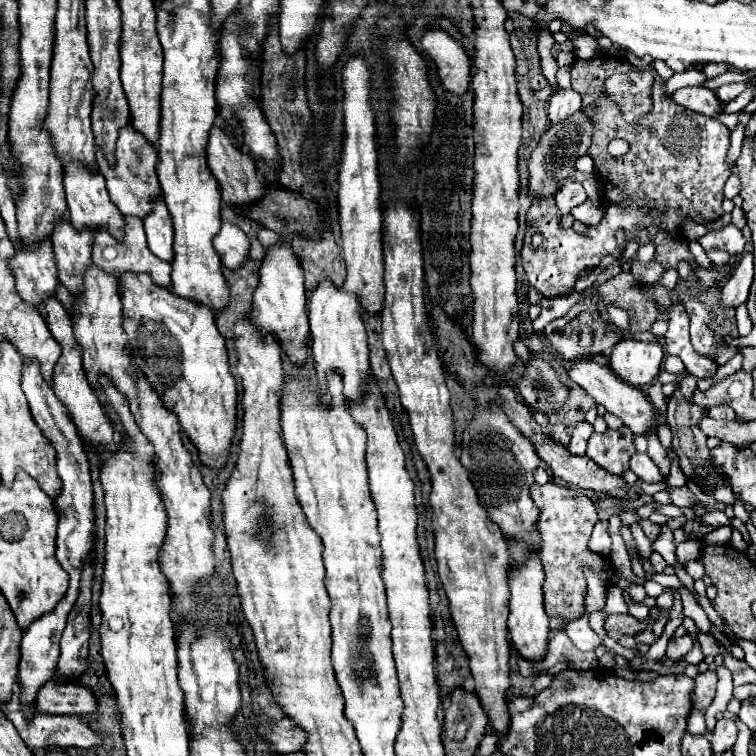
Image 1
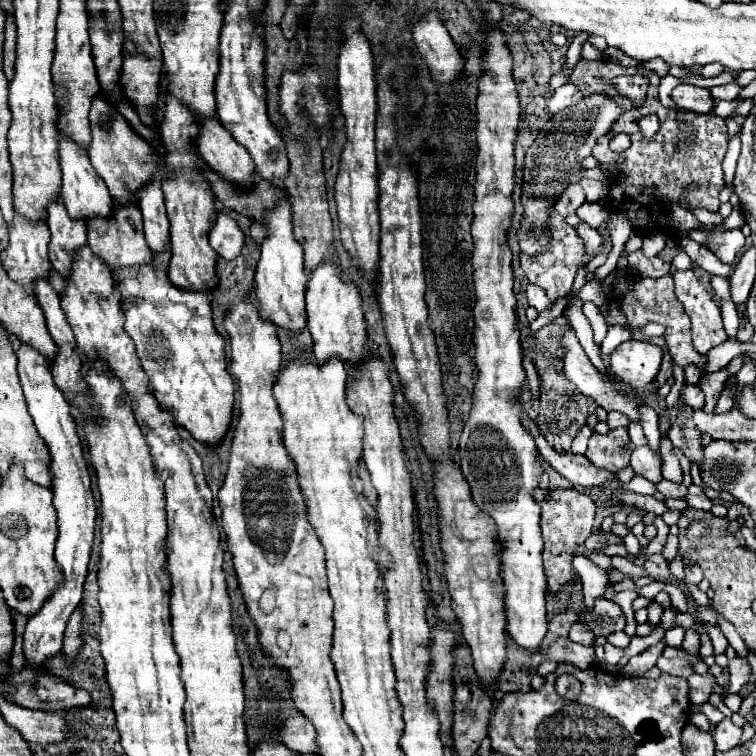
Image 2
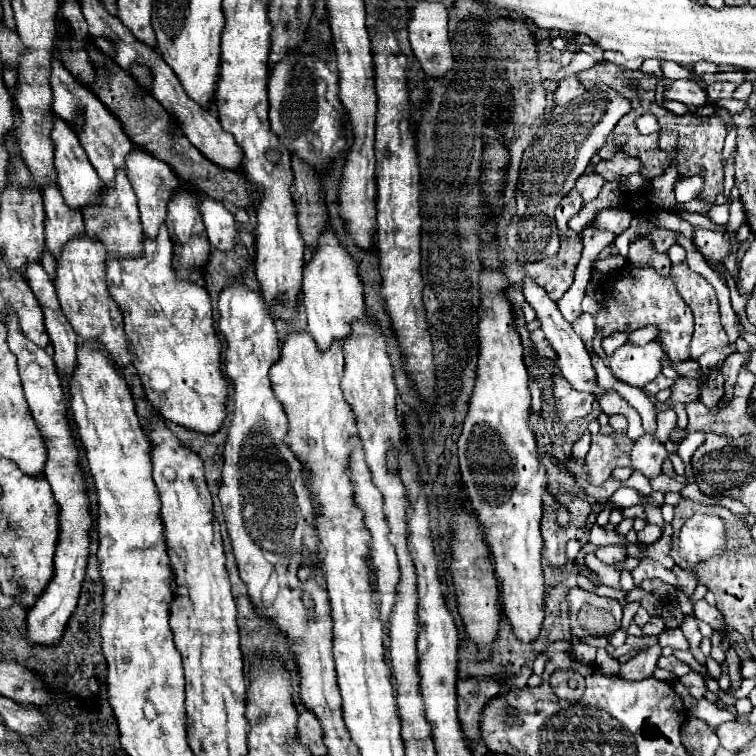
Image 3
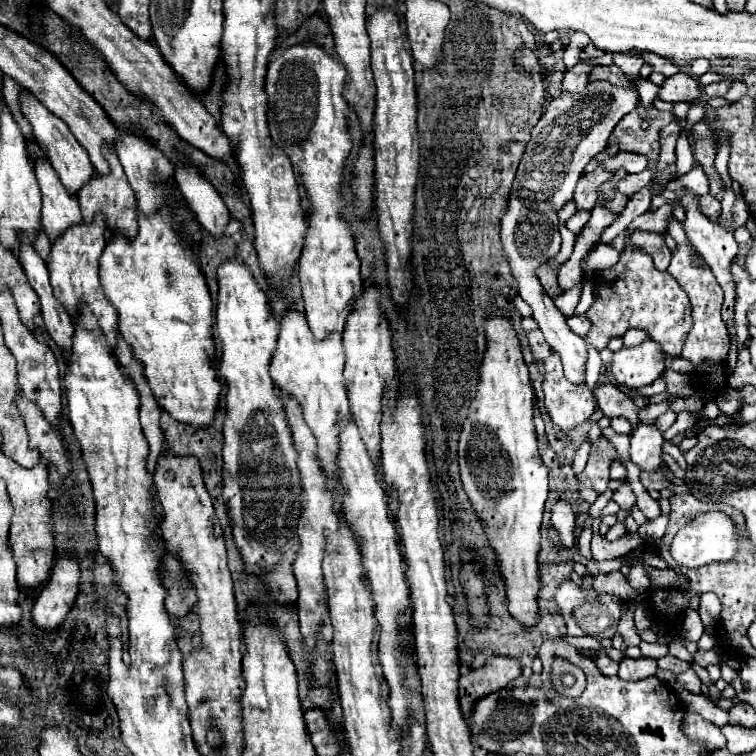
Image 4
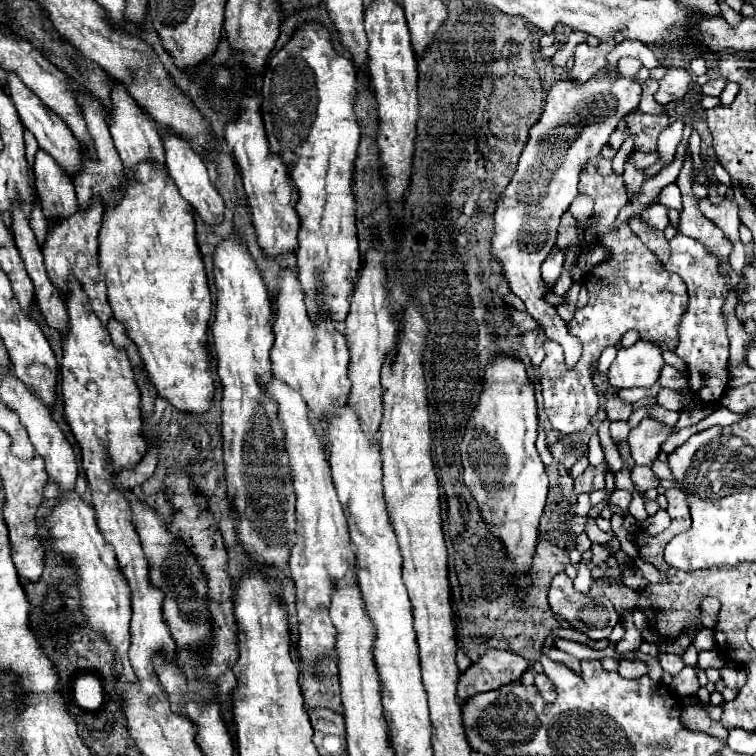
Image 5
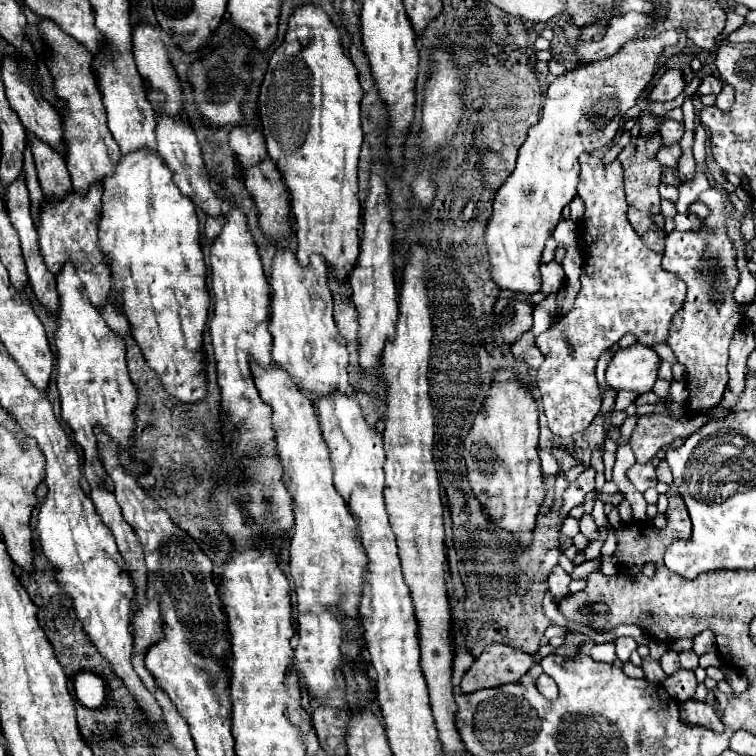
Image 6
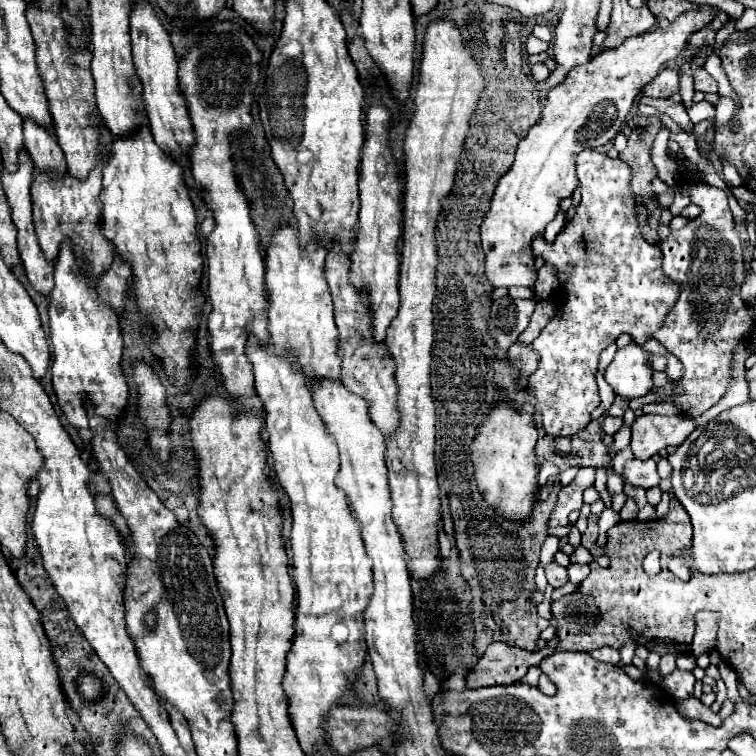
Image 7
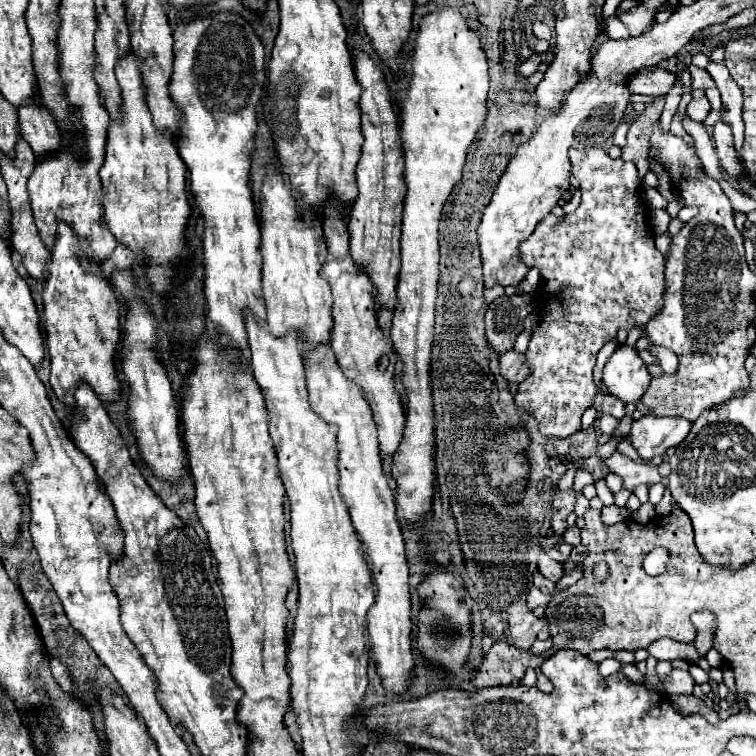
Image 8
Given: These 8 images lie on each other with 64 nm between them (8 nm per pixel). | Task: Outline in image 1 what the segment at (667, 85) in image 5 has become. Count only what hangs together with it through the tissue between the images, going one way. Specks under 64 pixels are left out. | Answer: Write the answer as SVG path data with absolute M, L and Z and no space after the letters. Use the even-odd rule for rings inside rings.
M686 86L672 94L672 100L688 110L694 110L704 116L716 116L722 110L716 94L704 86Z

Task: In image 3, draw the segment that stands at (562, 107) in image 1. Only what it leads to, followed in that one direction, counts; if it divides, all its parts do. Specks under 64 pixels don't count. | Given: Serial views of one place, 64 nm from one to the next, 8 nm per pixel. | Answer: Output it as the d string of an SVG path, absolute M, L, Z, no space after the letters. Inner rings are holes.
M572 74L572 76L564 78L564 80L560 80L554 102L556 102L556 104L566 104L566 102L578 98L580 94L584 94L584 86L582 86L582 82L578 80L578 74Z

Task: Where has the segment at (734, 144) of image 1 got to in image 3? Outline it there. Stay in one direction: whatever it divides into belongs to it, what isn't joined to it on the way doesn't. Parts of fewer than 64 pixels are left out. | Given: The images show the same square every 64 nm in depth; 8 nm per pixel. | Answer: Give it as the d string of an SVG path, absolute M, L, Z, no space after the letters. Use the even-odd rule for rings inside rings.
M734 153L727 160L726 164L723 166L724 170L724 189L723 194L726 196L726 202L730 202L732 200L732 196L730 196L730 190L732 190L732 186L734 186Z

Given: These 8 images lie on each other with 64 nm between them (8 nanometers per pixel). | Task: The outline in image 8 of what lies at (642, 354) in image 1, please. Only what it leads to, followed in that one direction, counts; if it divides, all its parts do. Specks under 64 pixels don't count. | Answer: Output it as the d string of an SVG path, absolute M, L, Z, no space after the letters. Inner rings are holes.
M618 346L604 366L602 382L612 396L624 404L630 404L642 398L648 388L650 374L634 348Z

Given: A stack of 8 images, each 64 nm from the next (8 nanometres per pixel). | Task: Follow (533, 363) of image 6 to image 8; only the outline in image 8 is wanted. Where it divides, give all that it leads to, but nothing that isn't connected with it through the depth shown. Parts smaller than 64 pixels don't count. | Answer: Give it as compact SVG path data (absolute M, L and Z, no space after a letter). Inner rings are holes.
M514 350L506 352L500 356L500 374L506 378L506 382L512 386L512 384L520 384L526 374L528 374L528 368L526 368L526 360L522 354L516 354Z

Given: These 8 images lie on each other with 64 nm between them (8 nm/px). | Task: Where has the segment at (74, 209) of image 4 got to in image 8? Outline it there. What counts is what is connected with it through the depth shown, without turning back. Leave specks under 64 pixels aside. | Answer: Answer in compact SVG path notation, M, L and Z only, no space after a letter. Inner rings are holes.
M40 90L34 92L32 104L24 104L18 108L18 118L20 118L20 132L24 134L36 156L46 154L48 150L56 150L56 146L60 146L60 134L56 122L48 106L44 106Z

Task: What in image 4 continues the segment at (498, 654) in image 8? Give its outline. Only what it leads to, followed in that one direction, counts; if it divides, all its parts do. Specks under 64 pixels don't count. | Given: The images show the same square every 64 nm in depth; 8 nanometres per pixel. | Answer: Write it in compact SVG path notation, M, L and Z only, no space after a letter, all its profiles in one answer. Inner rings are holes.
M508 656L488 658L484 666L470 670L466 676L460 678L458 698L460 698L462 714L468 718L472 712L472 704L478 698L488 696L500 688L506 688L520 674L522 674L520 662Z

